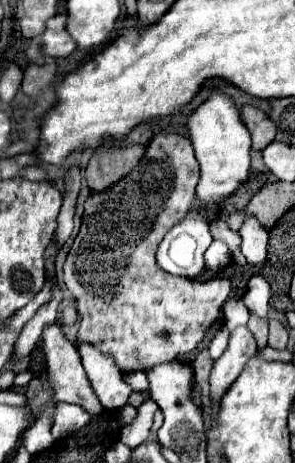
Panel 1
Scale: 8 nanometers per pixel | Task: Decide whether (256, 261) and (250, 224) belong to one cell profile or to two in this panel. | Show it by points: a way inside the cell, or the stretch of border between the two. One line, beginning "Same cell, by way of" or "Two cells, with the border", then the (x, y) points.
Same cell, by way of (249, 243)

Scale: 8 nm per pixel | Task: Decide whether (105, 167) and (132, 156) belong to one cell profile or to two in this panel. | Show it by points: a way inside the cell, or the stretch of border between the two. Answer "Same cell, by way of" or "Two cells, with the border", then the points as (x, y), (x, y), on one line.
Same cell, by way of (118, 163)

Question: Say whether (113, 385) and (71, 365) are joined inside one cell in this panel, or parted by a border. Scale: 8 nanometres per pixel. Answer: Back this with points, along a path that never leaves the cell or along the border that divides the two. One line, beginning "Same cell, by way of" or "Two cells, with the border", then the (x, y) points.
Two cells, with the border (74, 342), (81, 356), (87, 377), (91, 382), (91, 387), (107, 411)

